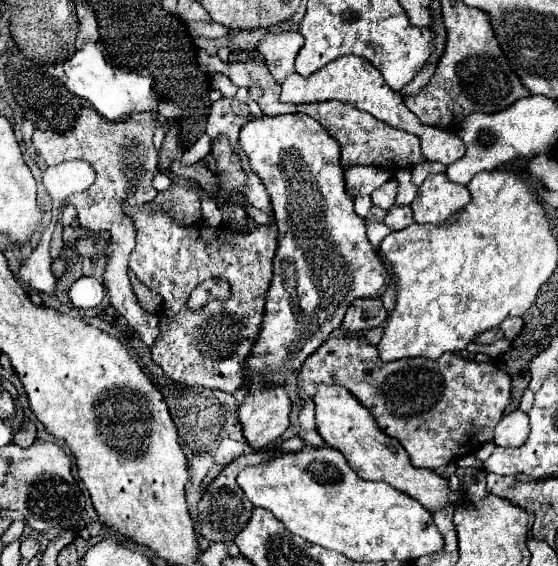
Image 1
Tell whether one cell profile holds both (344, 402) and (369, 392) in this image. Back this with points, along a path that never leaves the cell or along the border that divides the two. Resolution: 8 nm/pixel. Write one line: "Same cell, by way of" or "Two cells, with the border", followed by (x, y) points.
Two cells, with the border (313, 403), (320, 384), (343, 386), (350, 394), (354, 395), (354, 398), (358, 399), (358, 402), (364, 408), (370, 411), (380, 430), (397, 440)

